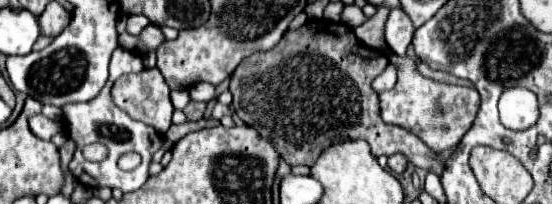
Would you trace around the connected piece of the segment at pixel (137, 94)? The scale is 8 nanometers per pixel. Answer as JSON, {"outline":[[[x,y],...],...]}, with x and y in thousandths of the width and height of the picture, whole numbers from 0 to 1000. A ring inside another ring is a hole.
{"outline":[[[261,333],[257,353],[250,363],[228,363],[228,373],[217,373],[207,422],[203,422],[203,490],[207,510],[225,539],[236,578],[250,588],[250,598],[261,598],[261,608],[272,608],[275,627],[283,627],[290,657],[297,657],[308,608],[312,608],[312,549],[315,549],[315,520],[308,500],[308,431],[304,412],[297,402],[297,373],[290,363],[286,333]]]}

